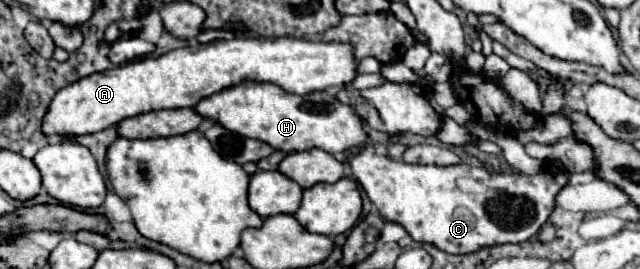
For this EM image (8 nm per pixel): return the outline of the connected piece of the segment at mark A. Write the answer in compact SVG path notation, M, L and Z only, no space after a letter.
M295 37L281 39L231 39L181 47L141 61L131 61L109 71L83 77L53 97L43 117L45 135L87 135L117 125L125 117L157 109L195 107L201 99L243 81L273 83L297 95L341 87L357 75L357 59L349 43L303 41Z

